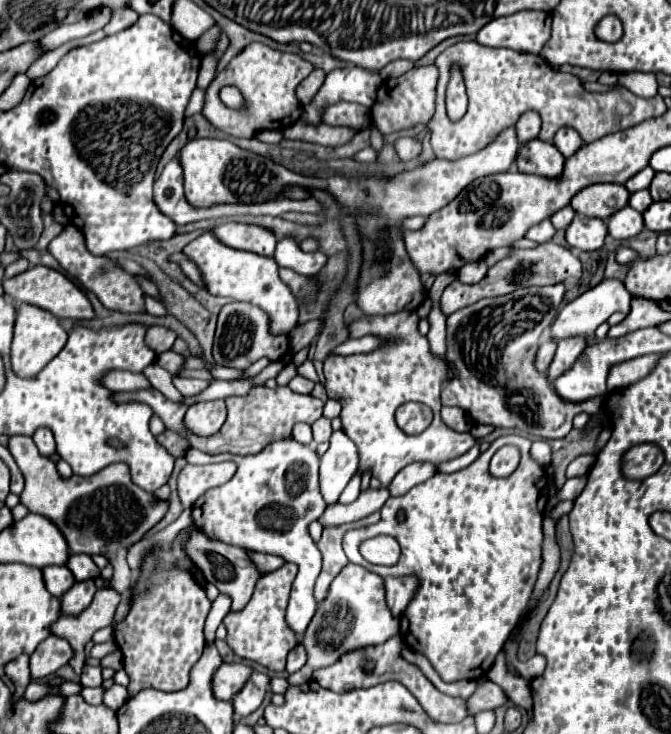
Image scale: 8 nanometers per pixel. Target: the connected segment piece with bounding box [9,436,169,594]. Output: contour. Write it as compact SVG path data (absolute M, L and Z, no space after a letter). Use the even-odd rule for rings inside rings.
M15 436L9 440L9 448L13 458L17 460L19 470L25 476L25 492L21 504L29 508L29 512L47 516L57 524L57 528L65 534L71 552L79 554L103 554L115 568L111 578L111 586L123 594L131 584L131 570L127 566L125 554L127 548L141 540L141 536L151 530L169 510L169 500L159 500L155 494L141 490L129 474L129 466L125 462L115 462L105 466L93 476L71 476L61 478L55 462L37 454L37 446L31 438Z

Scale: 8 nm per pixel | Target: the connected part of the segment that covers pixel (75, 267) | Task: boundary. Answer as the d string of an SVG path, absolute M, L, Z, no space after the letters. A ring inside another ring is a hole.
M65 226L65 230L51 240L51 244L47 246L49 254L61 264L63 270L67 270L71 276L75 276L87 290L91 290L103 306L111 308L111 310L121 310L121 312L141 312L143 306L143 290L139 288L139 284L135 282L135 278L127 272L123 272L117 264L109 262L103 256L93 256L87 248L85 248L85 238L81 234L81 230L75 230L75 226Z

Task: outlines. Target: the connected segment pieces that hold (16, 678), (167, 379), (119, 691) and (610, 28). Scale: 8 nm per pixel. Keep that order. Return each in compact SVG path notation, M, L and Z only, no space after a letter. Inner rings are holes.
M21 654L19 658L11 660L5 666L5 674L15 682L15 694L21 696L25 692L27 684L31 682L31 676L29 676L29 656Z
M151 364L143 374L149 378L149 382L155 388L159 388L159 392L163 392L167 398L171 398L171 402L177 402L177 404L183 402L183 394L179 390L175 390L175 386L171 384L171 374L169 372L161 370L157 364Z
M113 684L113 686L105 692L103 704L109 706L111 710L119 710L119 706L123 706L123 702L125 702L127 698L129 698L127 688L125 688L125 686L119 686L119 684Z
M609 16L609 18L601 20L595 30L597 30L597 38L601 38L605 42L617 42L621 38L621 34L623 34L621 22L615 16Z

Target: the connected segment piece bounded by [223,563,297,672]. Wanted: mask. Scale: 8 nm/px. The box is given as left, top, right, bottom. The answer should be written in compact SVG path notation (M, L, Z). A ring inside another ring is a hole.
M285 563L282 567L265 574L253 592L253 598L239 612L229 612L223 620L227 628L227 644L241 658L259 662L275 672L283 672L288 653L296 646L296 635L285 620L286 590L294 580L294 563Z

